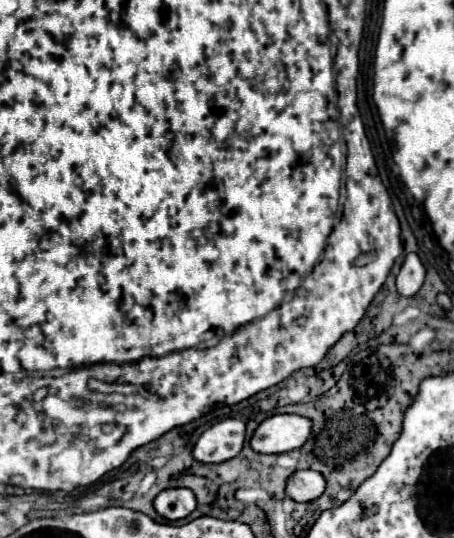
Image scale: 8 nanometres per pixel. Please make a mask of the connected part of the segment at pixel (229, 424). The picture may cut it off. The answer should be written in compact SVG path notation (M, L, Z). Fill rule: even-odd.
M222 419L206 429L192 449L200 463L222 463L236 457L244 445L244 423L240 419Z

